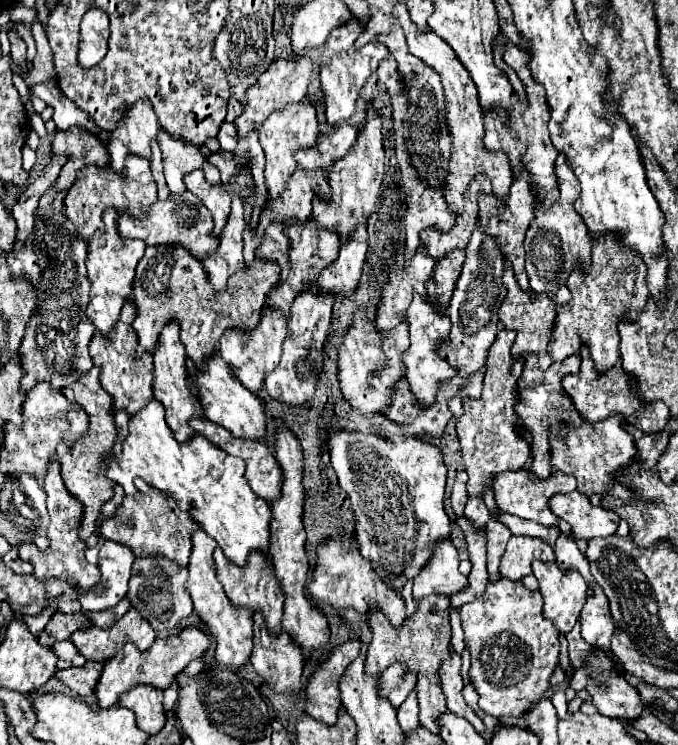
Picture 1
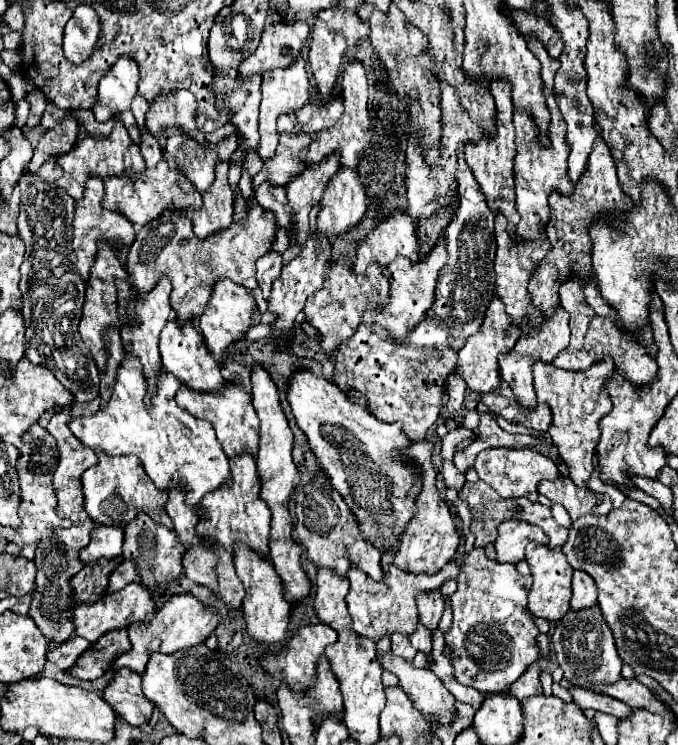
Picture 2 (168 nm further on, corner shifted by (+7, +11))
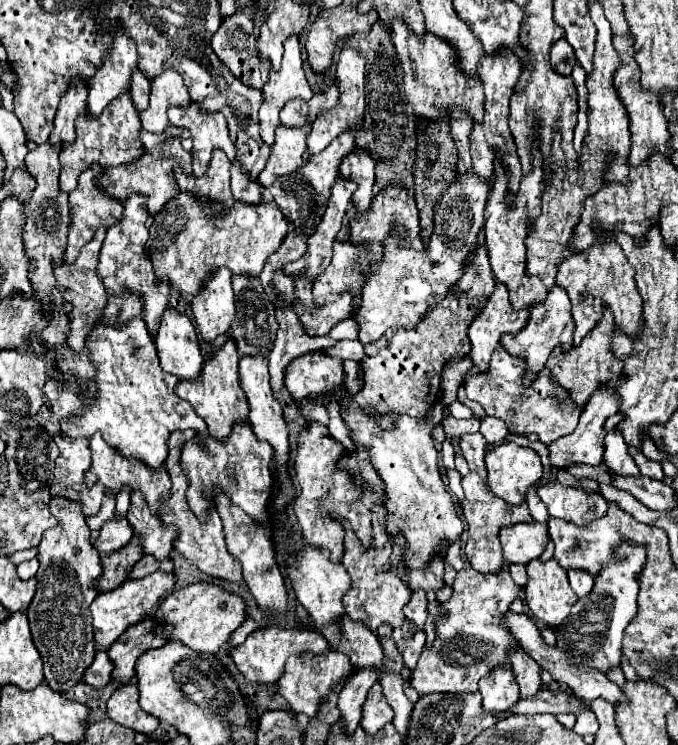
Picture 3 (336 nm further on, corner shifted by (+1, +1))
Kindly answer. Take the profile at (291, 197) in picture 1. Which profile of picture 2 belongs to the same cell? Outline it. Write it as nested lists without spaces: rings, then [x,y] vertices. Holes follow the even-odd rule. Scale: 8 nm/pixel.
[[[281,134],[279,136],[279,146],[273,158],[265,160],[263,170],[253,178],[253,188],[261,186],[263,182],[269,182],[273,186],[287,186],[293,176],[299,176],[303,172],[299,154],[311,144],[311,136],[307,134]]]

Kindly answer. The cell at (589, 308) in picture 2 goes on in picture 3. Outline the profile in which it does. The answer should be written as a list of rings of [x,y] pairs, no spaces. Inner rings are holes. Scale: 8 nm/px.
[[[597,242],[591,246],[591,250],[583,250],[579,254],[573,254],[565,258],[557,270],[555,284],[561,286],[573,304],[573,318],[577,324],[573,344],[579,346],[579,342],[593,330],[593,326],[599,322],[603,314],[603,304],[607,304],[613,310],[615,324],[621,326],[627,334],[637,336],[643,330],[643,300],[635,286],[635,270],[627,262],[621,246],[617,242]]]

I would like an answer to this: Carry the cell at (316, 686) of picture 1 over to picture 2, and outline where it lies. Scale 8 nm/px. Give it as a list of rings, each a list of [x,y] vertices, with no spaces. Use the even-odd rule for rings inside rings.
[[[325,624],[305,626],[293,634],[293,638],[277,656],[263,656],[261,664],[271,676],[281,680],[283,684],[289,684],[289,688],[293,688],[297,694],[303,694],[311,690],[313,684],[317,684],[317,660],[323,656],[323,650],[335,642],[337,642],[337,632],[331,626]]]

